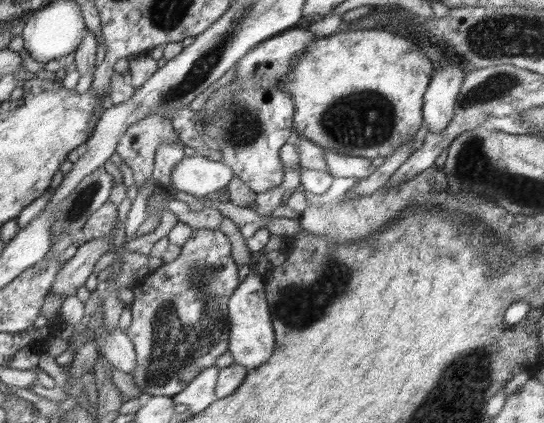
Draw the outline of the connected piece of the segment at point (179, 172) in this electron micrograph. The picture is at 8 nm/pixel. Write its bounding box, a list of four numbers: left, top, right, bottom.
[171,154,234,197]

